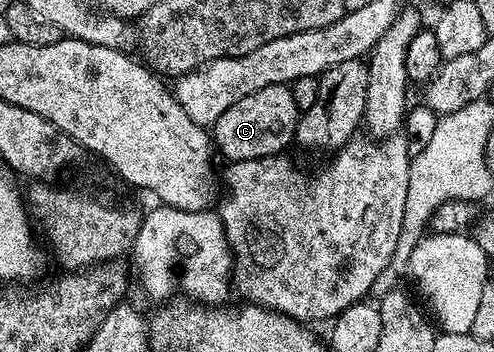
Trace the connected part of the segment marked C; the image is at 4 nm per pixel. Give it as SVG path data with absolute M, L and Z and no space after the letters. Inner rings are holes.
M287 86L264 87L240 99L240 103L232 103L232 107L228 107L228 111L224 111L224 115L214 121L212 141L217 152L219 149L226 156L227 162L277 157L292 145L294 133L298 130L299 116L296 99Z

